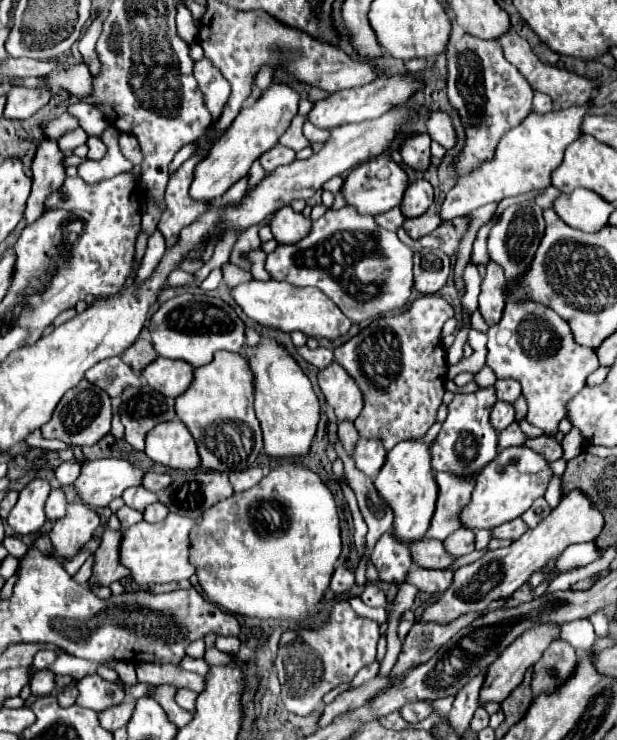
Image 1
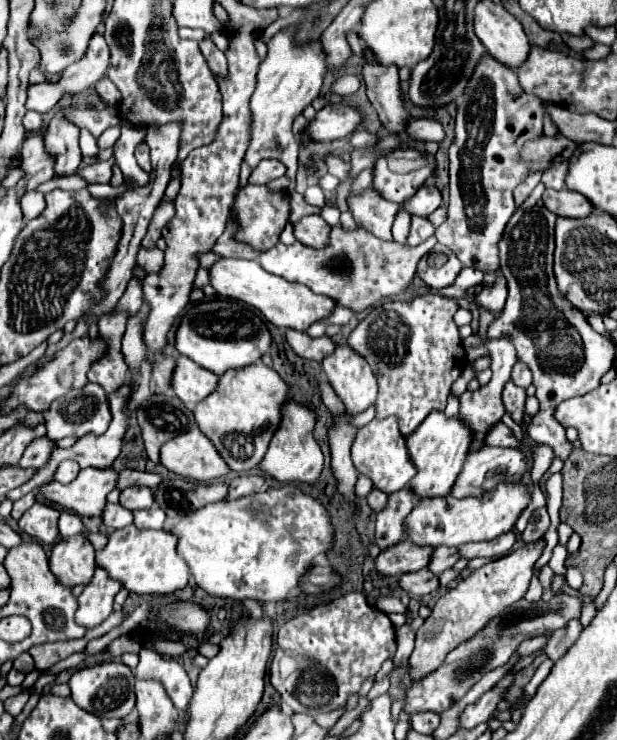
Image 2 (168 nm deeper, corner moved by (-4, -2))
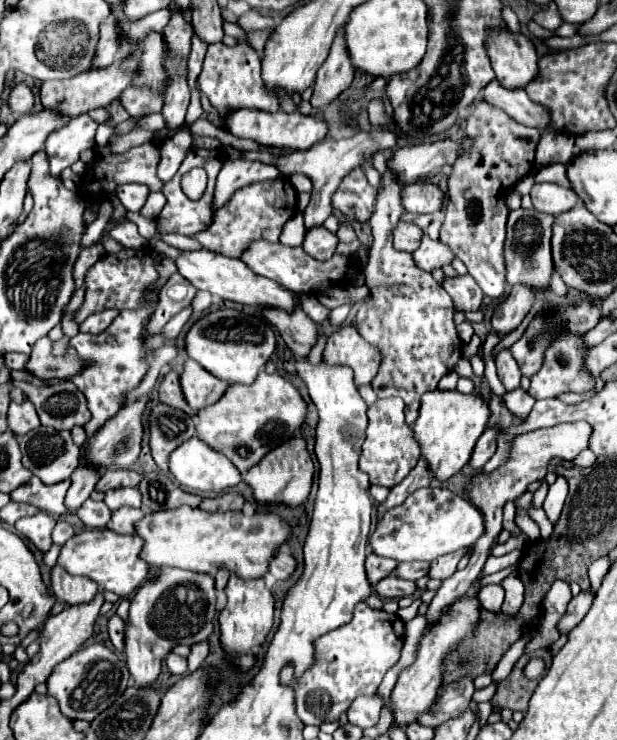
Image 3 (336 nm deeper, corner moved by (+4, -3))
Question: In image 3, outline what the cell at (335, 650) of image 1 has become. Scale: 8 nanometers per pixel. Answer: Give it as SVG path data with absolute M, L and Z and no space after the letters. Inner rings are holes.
M364 602L356 604L354 608L354 616L348 624L320 636L318 640L314 640L314 662L312 666L302 674L296 676L292 666L284 666L280 670L280 684L288 686L294 690L294 706L296 706L296 714L304 724L322 724L322 722L330 722L330 720L338 720L342 712L346 712L352 704L352 700L356 696L362 694L374 694L378 684L382 682L384 674L398 662L400 652L402 652L402 644L404 644L404 622L398 614L388 614L384 610L372 610L368 608Z

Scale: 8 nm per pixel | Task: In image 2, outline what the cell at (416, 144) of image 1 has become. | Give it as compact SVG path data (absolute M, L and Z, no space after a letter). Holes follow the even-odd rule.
M366 51L366 65L364 65L364 83L368 87L366 95L370 103L376 107L382 123L390 131L404 131L408 113L402 107L400 99L400 87L398 87L398 69L394 67L382 67L374 63L372 53Z

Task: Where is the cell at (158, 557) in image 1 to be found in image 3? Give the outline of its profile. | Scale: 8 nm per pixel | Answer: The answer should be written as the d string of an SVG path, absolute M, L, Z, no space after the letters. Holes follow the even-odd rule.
M108 528L104 530L86 530L76 536L72 536L58 556L58 564L70 572L70 574L82 574L92 578L102 590L114 592L120 598L134 594L148 578L150 578L150 566L140 558L144 540L138 534L124 536L118 532L112 532Z

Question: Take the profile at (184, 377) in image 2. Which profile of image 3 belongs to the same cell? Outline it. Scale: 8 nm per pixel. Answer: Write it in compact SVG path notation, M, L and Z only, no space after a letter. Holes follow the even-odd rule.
M186 360L184 370L180 374L180 386L182 386L182 394L188 406L192 410L202 410L218 402L220 394L228 388L228 382L212 376L198 362Z

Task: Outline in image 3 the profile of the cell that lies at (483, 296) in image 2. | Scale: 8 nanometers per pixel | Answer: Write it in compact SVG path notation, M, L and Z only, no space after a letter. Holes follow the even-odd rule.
M470 274L458 276L456 280L446 278L444 288L452 296L456 310L462 310L462 312L480 310L480 304L482 304L482 296L484 294L478 288L478 284L474 284L474 278Z

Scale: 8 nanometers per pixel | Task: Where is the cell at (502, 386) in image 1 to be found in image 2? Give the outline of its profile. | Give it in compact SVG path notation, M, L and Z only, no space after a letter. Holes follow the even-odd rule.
M516 363L514 369L512 369L512 381L518 385L518 387L528 387L532 383L532 371L526 367L526 363Z

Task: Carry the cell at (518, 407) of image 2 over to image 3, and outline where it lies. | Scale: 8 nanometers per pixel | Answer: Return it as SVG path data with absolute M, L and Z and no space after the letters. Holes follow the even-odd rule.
M504 350L496 356L496 368L498 368L498 378L504 384L506 392L512 392L520 386L520 372L518 372L518 364L512 358L510 350Z

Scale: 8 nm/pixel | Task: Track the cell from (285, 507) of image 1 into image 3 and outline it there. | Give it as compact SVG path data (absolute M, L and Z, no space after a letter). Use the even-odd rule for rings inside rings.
M174 508L166 512L146 514L136 528L136 534L144 538L142 560L150 566L172 566L190 572L214 576L220 568L236 574L242 580L264 578L270 560L276 556L290 536L290 524L272 510L256 510L244 514L242 510L206 512L202 508Z

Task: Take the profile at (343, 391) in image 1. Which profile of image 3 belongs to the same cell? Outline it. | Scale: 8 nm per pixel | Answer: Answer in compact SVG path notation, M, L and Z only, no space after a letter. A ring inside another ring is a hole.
M352 326L340 328L328 336L322 360L326 364L344 364L354 372L354 384L364 386L370 384L378 372L380 356L378 350L362 340Z

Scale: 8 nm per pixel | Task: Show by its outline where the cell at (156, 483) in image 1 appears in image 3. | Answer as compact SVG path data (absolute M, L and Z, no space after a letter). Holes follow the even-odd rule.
M106 470L104 476L98 480L96 490L106 492L108 488L122 488L122 486L138 486L142 476L134 470Z

